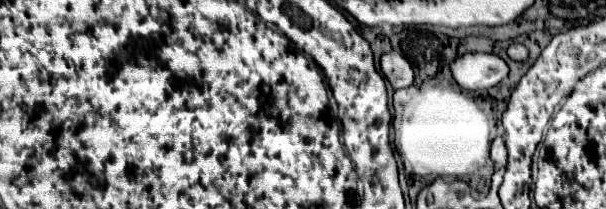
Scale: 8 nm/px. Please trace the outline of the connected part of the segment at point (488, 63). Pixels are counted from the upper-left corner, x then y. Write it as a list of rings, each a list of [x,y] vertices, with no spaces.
[[[465,53],[451,61],[451,75],[461,89],[481,91],[495,87],[507,77],[507,63],[491,53]]]

